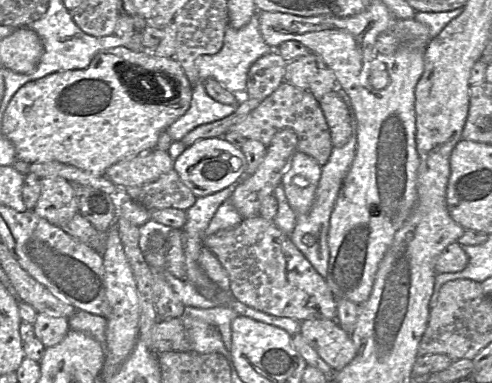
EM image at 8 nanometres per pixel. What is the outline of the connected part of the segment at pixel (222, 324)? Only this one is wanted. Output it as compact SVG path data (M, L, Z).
M185 306L184 314L215 325L222 336L225 347L231 351L232 321L239 315L232 307L215 306L211 308L197 308Z

